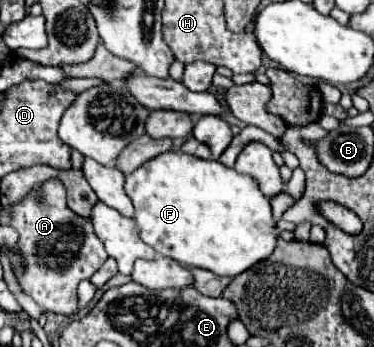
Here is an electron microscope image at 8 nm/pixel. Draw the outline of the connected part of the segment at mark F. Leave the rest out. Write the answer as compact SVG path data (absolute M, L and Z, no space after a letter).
M169 151L141 165L125 179L125 191L135 205L135 223L141 239L159 255L169 257L185 267L207 269L219 277L237 277L255 263L267 259L277 245L277 223L273 221L271 203L259 191L251 175L241 175L219 161L203 161L187 153Z

